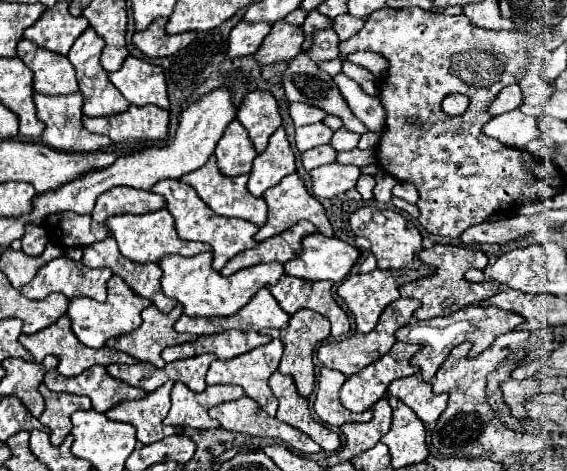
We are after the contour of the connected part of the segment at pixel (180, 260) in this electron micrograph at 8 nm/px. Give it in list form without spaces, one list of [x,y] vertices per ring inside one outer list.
[[[210,252],[196,254],[190,258],[166,254],[158,260],[158,264],[164,270],[162,292],[178,300],[186,316],[232,316],[242,306],[246,306],[260,288],[278,282],[278,278],[284,274],[284,266],[280,262],[270,262],[238,270],[232,276],[222,276],[220,272],[214,272],[210,266]]]

